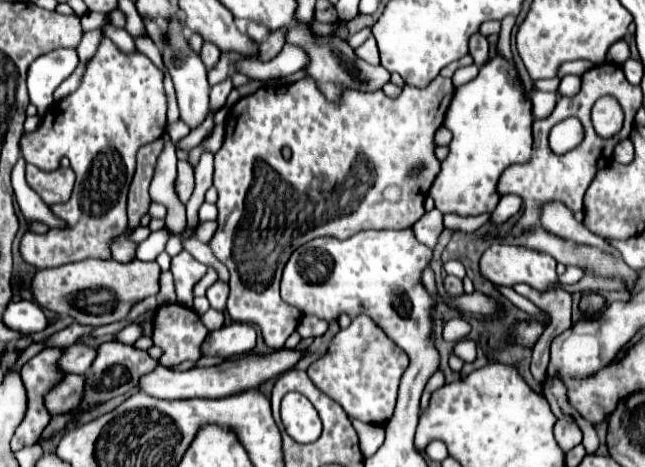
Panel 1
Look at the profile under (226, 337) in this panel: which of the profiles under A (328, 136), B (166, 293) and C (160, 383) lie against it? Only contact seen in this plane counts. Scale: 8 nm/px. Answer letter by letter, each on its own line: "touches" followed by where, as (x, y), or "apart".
A: touches (245, 322)
B: apart
C: touches (238, 355)

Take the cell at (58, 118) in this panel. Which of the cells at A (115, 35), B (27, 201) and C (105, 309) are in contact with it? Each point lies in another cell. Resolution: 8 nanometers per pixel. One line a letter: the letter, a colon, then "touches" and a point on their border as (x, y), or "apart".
A: touches (116, 44)
B: touches (60, 218)
C: touches (75, 261)

